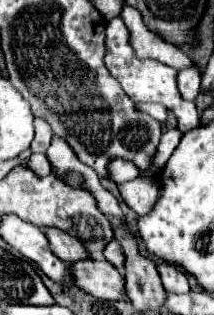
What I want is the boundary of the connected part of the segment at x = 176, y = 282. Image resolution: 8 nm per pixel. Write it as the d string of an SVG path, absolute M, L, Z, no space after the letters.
M161 262L157 268L159 268L159 274L161 274L161 282L163 282L165 292L171 292L171 294L191 292L189 280L187 280L187 276L181 268L177 268L173 264L167 264L167 262Z

